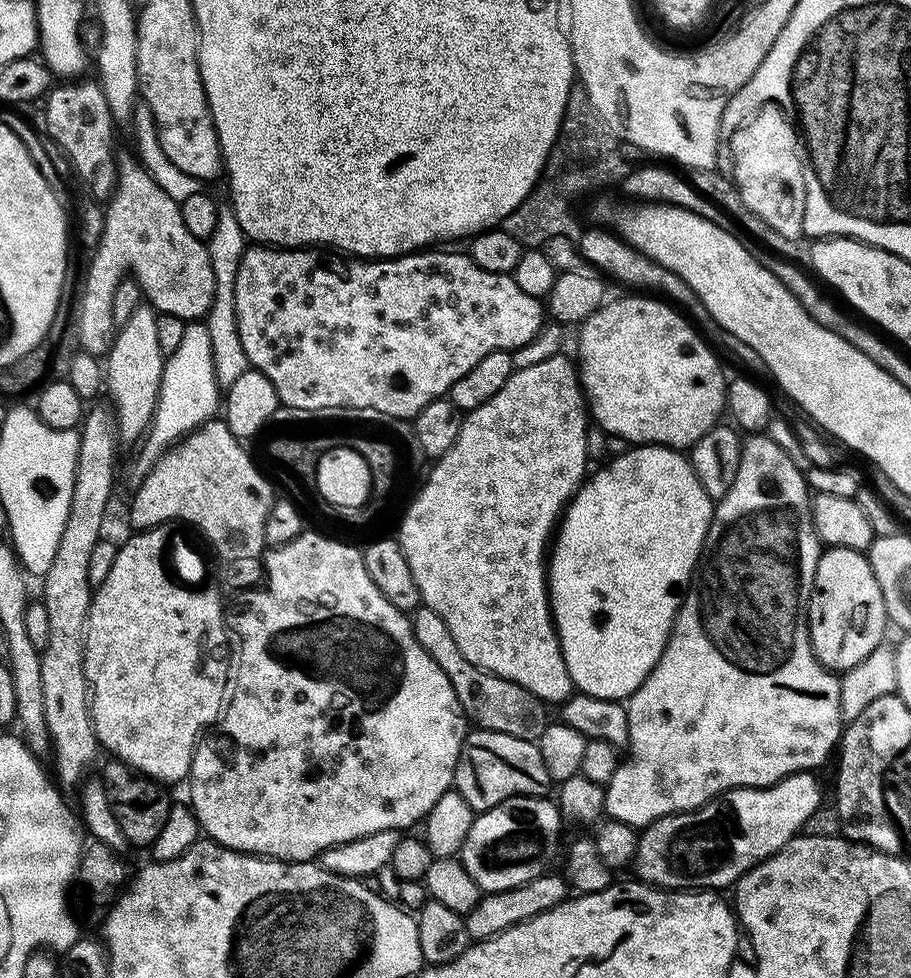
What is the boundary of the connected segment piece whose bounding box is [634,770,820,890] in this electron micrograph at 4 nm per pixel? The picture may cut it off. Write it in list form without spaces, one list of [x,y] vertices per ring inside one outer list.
[[[805,770],[796,773],[794,776],[788,776],[784,780],[772,784],[769,788],[732,788],[729,792],[721,792],[715,800],[704,804],[700,808],[696,808],[693,812],[675,812],[672,816],[663,816],[661,820],[655,820],[647,828],[639,833],[637,842],[636,856],[634,859],[635,875],[639,877],[643,883],[653,885],[658,888],[666,888],[669,890],[725,890],[731,889],[740,877],[745,876],[755,864],[760,864],[766,858],[770,858],[782,846],[786,846],[786,842],[790,842],[801,831],[800,828],[816,811],[820,808],[820,784],[815,780],[811,771]]]

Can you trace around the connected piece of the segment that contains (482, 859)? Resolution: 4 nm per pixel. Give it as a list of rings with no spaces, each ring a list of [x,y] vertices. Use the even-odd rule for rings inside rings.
[[[515,796],[488,811],[479,813],[466,834],[466,842],[458,853],[470,878],[478,882],[481,893],[511,893],[526,882],[545,875],[548,863],[560,842],[562,821],[557,801],[542,796]]]

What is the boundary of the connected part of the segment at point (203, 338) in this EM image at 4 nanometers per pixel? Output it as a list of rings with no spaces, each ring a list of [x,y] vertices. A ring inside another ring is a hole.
[[[188,322],[183,328],[184,337],[177,342],[172,357],[169,355],[164,360],[156,408],[142,440],[144,449],[140,452],[140,464],[144,470],[151,468],[173,444],[183,440],[189,432],[213,419],[222,404],[222,388],[216,382],[207,323]]]

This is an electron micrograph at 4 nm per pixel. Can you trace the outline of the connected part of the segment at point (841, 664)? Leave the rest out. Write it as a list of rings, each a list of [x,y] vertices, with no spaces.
[[[825,547],[818,558],[816,583],[812,586],[812,597],[808,599],[808,633],[820,665],[837,674],[849,672],[851,668],[858,666],[858,662],[865,660],[874,649],[885,643],[884,627],[889,627],[889,624],[886,602],[882,598],[882,590],[874,578],[874,570],[867,555],[849,548]]]

